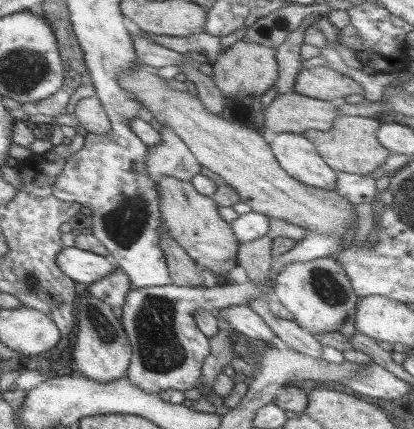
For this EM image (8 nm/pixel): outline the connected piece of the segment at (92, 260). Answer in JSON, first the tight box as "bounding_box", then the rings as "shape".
{"bounding_box":[56,247,117,288],"shape":[[[64,247],[56,255],[56,264],[81,288],[112,274],[117,265],[107,257],[74,247]]]}

